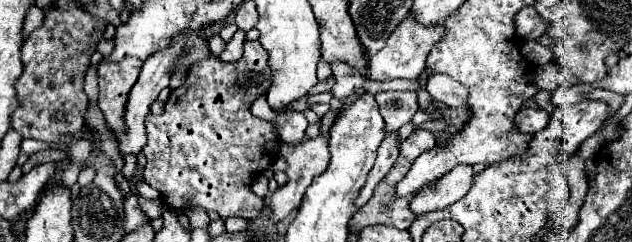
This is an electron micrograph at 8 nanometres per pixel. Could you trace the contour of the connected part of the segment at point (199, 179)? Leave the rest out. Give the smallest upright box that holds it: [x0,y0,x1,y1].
[143,41,279,219]

